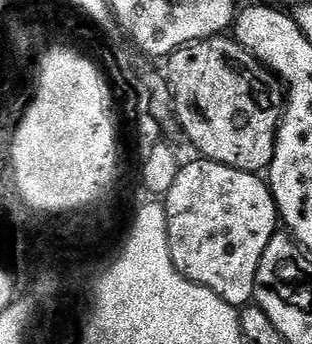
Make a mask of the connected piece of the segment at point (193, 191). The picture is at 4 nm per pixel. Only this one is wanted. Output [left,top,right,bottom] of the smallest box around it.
[163,157,279,309]

